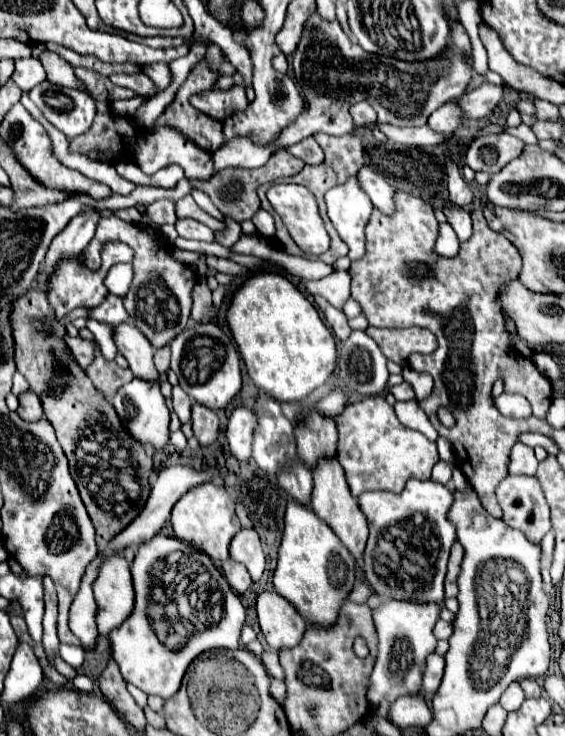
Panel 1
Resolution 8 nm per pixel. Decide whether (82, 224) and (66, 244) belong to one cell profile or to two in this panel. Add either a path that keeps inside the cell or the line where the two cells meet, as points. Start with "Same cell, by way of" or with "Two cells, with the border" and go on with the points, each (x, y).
Same cell, by way of (73, 231)

